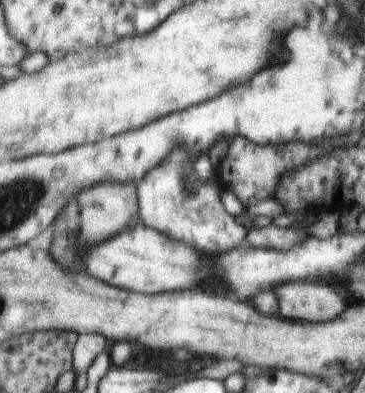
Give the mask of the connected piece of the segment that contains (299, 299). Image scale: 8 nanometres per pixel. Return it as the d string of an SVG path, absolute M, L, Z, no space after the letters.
M290 283L274 293L280 299L280 315L294 321L330 321L346 309L342 295L316 283Z

